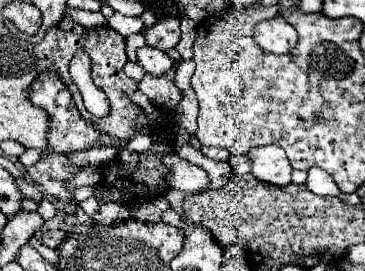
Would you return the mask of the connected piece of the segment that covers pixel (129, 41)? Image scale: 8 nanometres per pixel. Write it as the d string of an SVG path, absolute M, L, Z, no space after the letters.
M136 33L136 35L128 35L126 37L126 53L129 61L137 61L136 49L144 45L144 37L142 33Z

